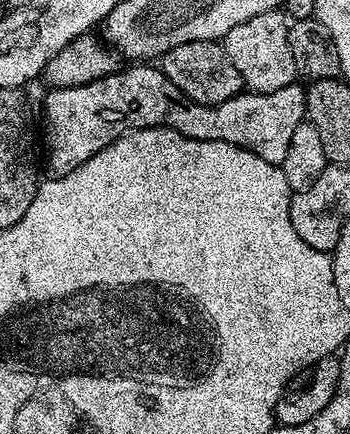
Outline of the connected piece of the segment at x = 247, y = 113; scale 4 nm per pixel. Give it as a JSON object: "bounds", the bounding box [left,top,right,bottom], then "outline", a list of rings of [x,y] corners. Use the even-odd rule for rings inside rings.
{"bounds":[42,65,306,176],"outline":[[[128,65],[128,68],[117,69],[111,75],[102,77],[98,81],[90,81],[84,85],[74,85],[73,87],[53,87],[47,92],[49,95],[44,99],[44,139],[42,135],[42,143],[48,146],[48,167],[53,176],[65,175],[74,169],[78,169],[78,165],[82,165],[90,157],[94,157],[94,153],[101,151],[103,147],[109,145],[119,139],[121,135],[127,135],[130,131],[137,131],[143,127],[162,127],[167,125],[170,129],[174,129],[178,133],[182,133],[191,139],[198,141],[226,141],[238,145],[242,149],[250,149],[250,153],[254,153],[257,159],[262,161],[270,161],[273,165],[282,165],[286,161],[286,149],[290,149],[290,137],[294,137],[294,129],[298,129],[300,123],[305,122],[306,108],[304,105],[305,88],[299,82],[286,85],[286,89],[278,89],[274,93],[241,93],[230,97],[228,101],[222,101],[216,107],[203,107],[202,104],[196,103],[193,99],[188,99],[174,86],[170,80],[164,76],[164,72],[156,65]]]}

